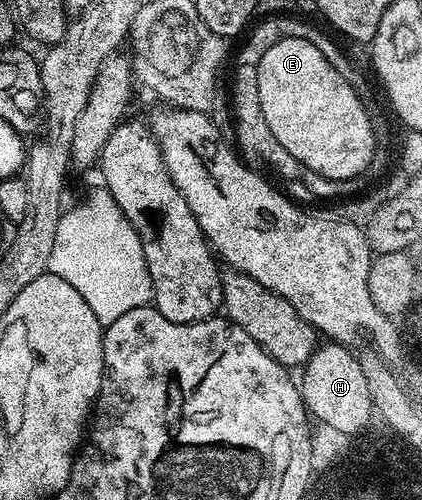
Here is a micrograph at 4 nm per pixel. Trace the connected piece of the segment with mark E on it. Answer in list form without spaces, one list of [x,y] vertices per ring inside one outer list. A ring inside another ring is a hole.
[[[283,38],[275,42],[275,46],[271,46],[271,50],[267,50],[267,54],[263,54],[256,65],[263,115],[287,154],[303,162],[303,166],[336,180],[355,178],[374,163],[373,151],[377,148],[379,137],[374,131],[372,118],[356,90],[327,62],[318,47],[303,38]]]

